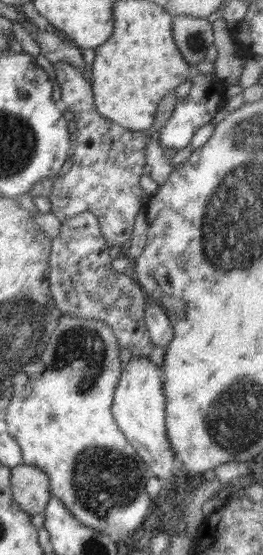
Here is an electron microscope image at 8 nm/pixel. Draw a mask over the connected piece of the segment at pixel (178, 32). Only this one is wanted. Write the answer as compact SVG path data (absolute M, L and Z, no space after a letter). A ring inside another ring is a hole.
M190 16L173 17L173 38L190 64L198 64L205 60L206 51L213 44L212 23L206 18Z

